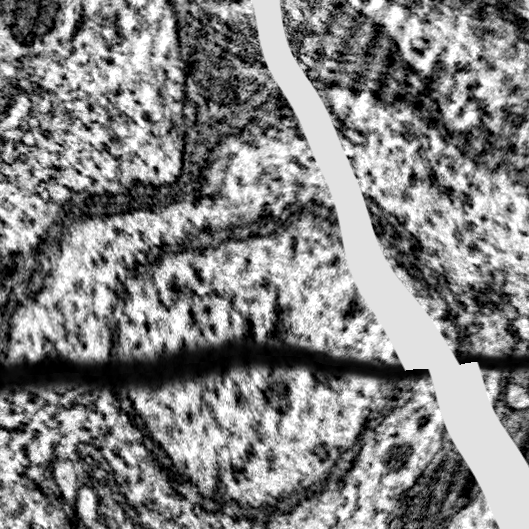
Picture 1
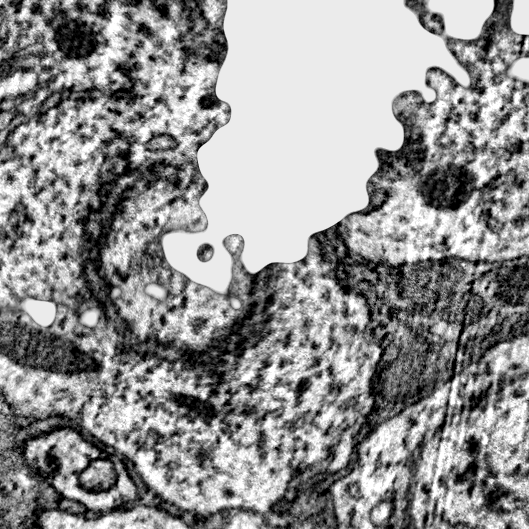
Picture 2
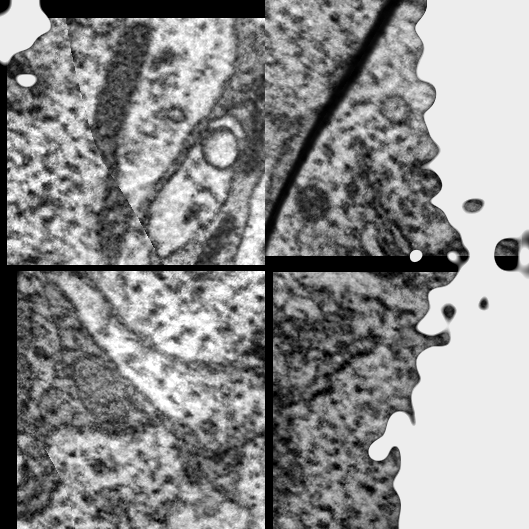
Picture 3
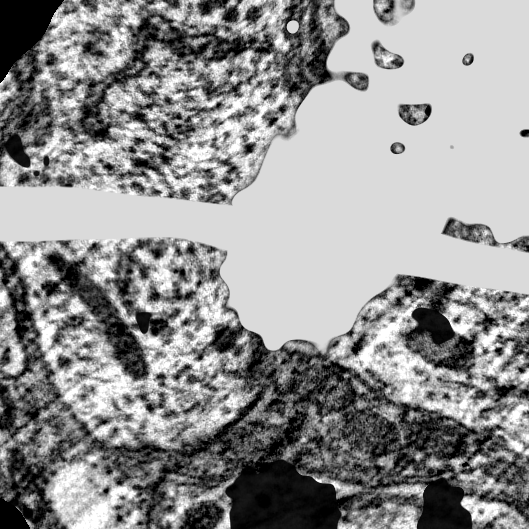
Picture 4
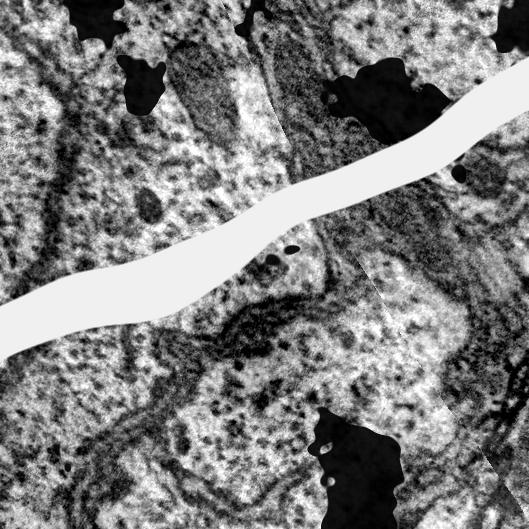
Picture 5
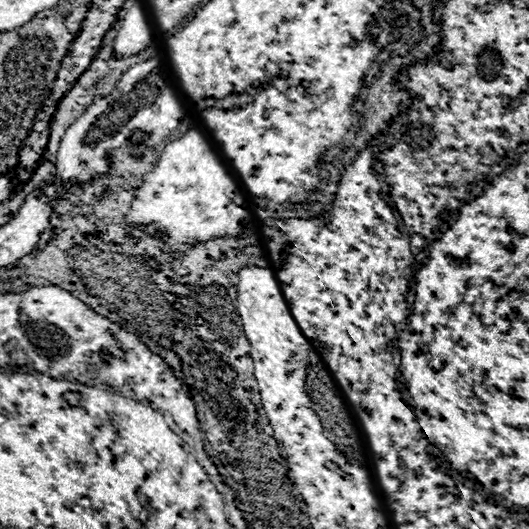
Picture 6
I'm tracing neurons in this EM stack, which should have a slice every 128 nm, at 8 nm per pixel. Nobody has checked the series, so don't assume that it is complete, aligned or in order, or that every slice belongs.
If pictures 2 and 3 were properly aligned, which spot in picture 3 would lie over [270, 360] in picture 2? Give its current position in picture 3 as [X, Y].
[86, 508]

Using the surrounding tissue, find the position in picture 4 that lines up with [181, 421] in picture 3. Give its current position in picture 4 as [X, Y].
[219, 489]

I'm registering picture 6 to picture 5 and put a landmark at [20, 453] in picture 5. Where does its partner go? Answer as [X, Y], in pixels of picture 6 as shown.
[512, 109]

